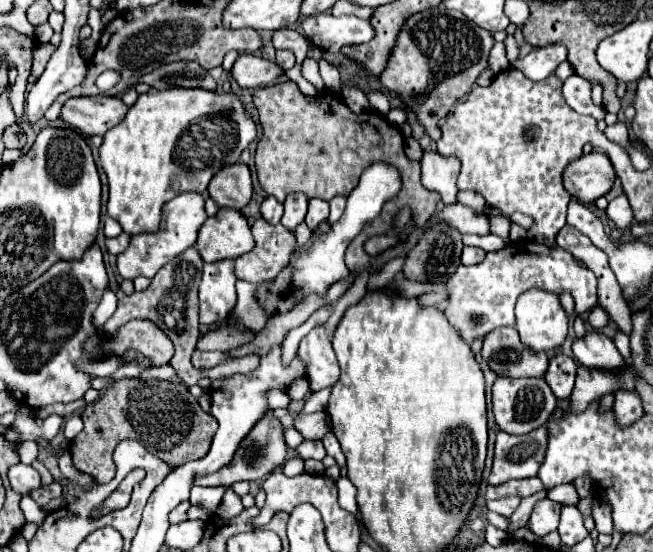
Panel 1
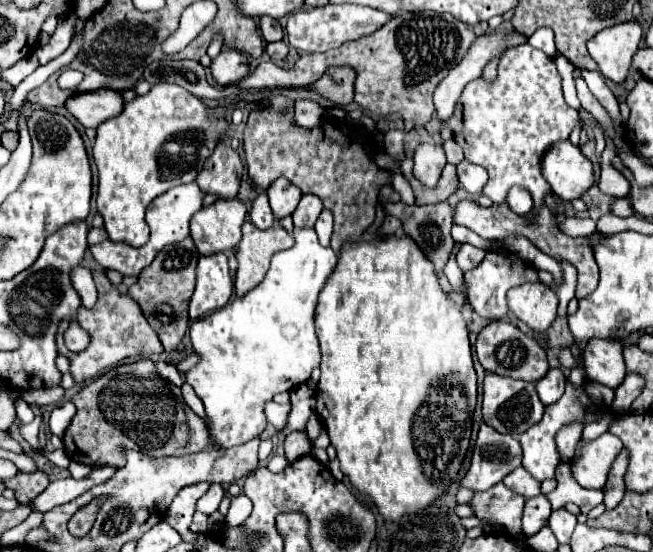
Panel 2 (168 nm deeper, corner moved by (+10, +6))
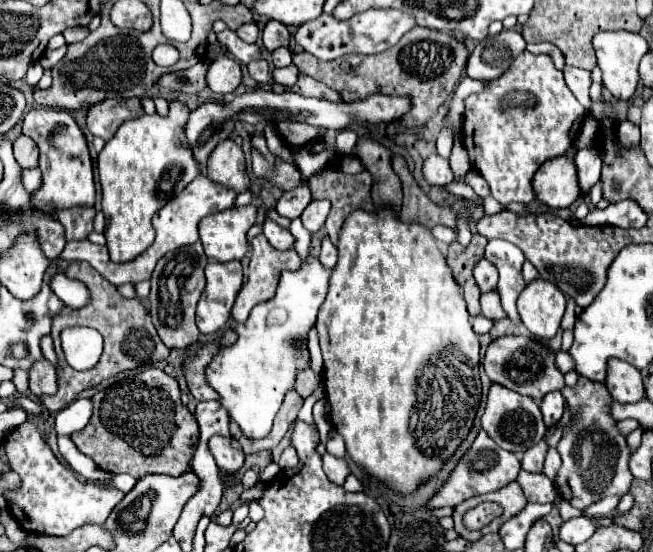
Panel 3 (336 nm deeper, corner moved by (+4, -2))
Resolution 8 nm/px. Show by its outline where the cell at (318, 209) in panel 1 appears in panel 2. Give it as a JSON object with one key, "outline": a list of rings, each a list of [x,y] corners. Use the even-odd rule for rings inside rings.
{"outline":[[[304,195],[292,213],[296,227],[314,227],[318,215],[322,211],[322,201],[314,195]]]}

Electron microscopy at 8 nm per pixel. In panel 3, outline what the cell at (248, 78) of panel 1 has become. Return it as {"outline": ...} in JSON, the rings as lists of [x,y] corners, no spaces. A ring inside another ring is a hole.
{"outline":[[[228,55],[218,57],[210,63],[210,69],[206,73],[206,83],[214,93],[226,95],[232,93],[242,79],[242,69],[240,63]]]}

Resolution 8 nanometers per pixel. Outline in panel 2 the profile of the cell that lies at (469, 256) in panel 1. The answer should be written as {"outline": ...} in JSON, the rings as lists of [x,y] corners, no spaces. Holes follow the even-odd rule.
{"outline":[[[462,243],[460,251],[456,253],[456,263],[458,263],[458,267],[462,271],[468,271],[470,267],[476,267],[484,259],[484,255],[486,255],[484,249],[478,249],[478,247],[470,245],[470,243]]]}

